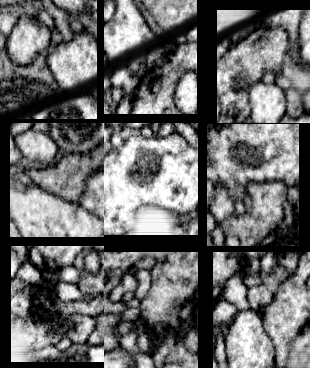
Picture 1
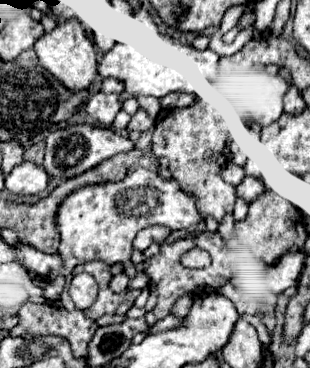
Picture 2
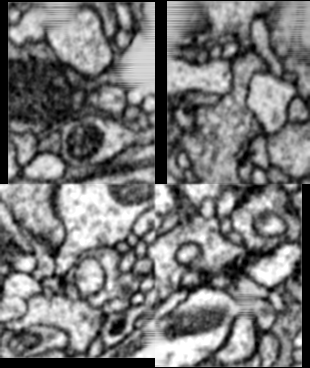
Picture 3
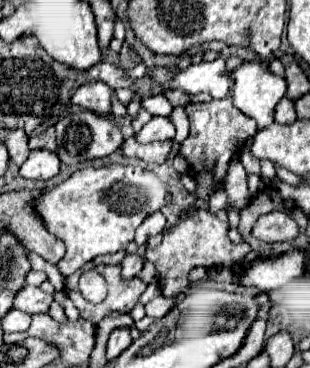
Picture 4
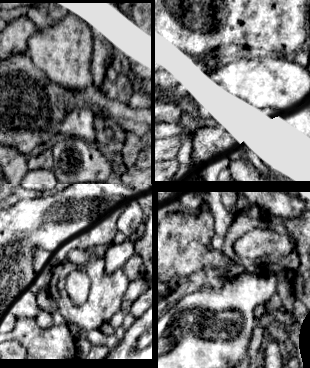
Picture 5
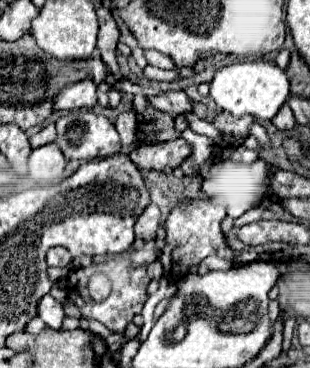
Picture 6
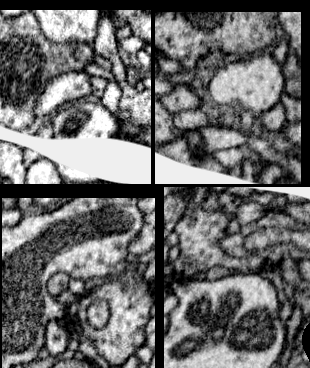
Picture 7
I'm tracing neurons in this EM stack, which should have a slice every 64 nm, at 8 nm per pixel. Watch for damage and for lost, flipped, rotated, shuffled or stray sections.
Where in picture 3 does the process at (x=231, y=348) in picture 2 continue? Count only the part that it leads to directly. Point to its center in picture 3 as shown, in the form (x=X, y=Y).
(x=243, y=342)

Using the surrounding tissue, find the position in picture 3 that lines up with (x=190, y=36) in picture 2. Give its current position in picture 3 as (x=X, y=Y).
(x=196, y=44)

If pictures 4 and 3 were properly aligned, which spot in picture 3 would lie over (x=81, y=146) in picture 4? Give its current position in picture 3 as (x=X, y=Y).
(x=89, y=147)

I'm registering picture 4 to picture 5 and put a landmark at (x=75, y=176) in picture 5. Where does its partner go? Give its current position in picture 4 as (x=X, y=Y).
(x=81, y=151)

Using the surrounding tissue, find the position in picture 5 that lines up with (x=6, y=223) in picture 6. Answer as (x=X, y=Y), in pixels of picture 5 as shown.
(x=1, y=231)

